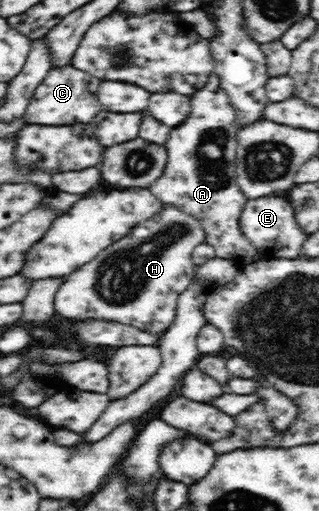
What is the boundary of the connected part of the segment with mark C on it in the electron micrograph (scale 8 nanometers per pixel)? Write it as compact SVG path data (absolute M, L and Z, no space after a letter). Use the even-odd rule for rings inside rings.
M58 66L46 74L46 78L37 85L34 95L29 100L26 112L23 114L26 124L41 124L44 126L62 126L92 122L94 116L102 110L98 104L96 92L100 86L99 78L90 76L87 72L68 66Z

